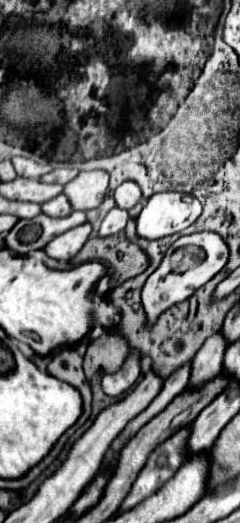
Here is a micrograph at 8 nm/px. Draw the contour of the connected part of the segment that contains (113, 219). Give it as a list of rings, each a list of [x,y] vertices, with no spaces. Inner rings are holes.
[[[112,208],[106,218],[102,220],[102,226],[100,226],[100,236],[114,236],[118,232],[122,232],[126,228],[126,222],[128,222],[128,210],[124,208]]]

